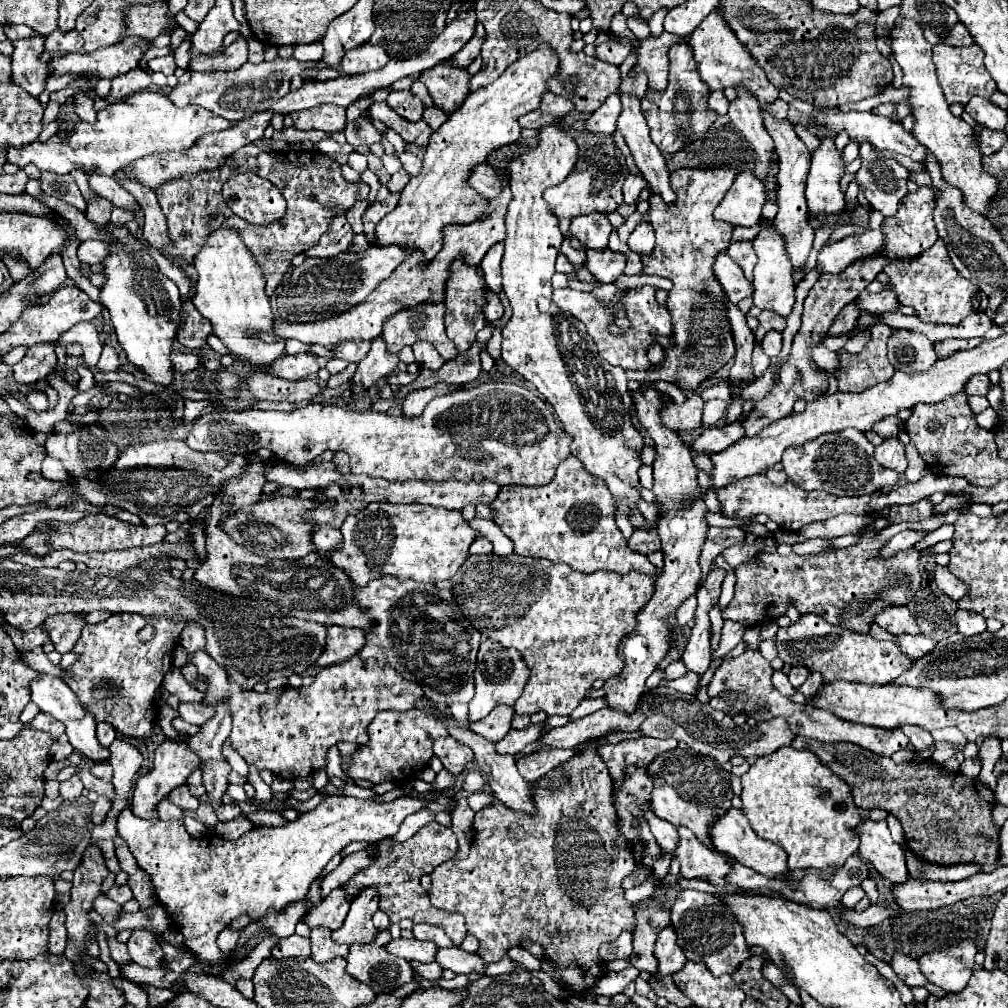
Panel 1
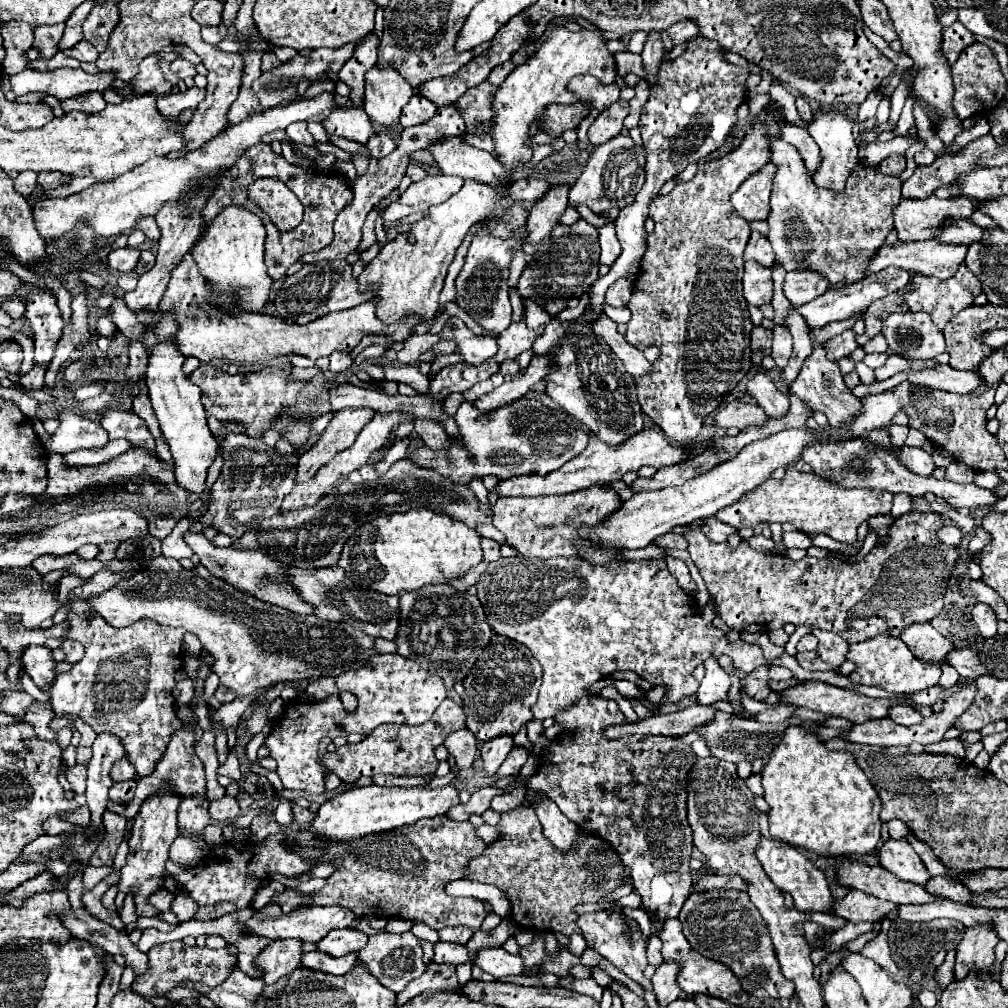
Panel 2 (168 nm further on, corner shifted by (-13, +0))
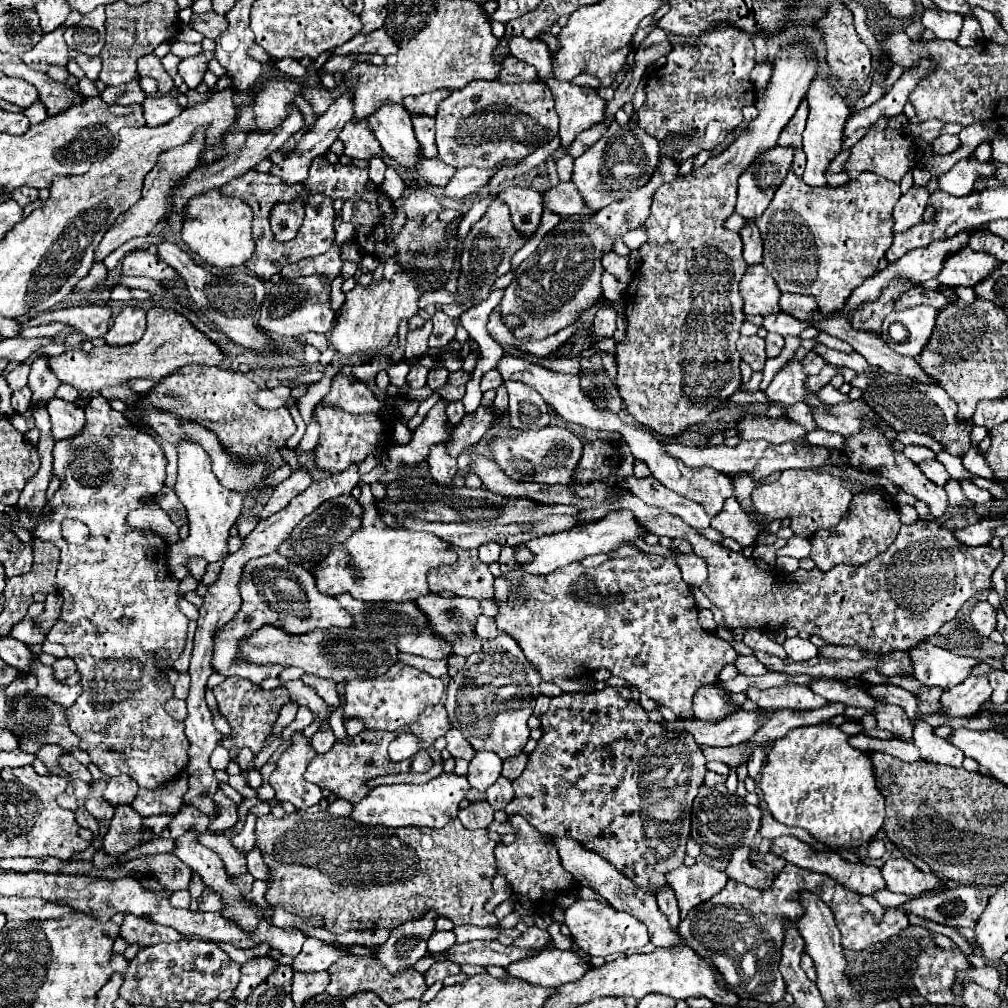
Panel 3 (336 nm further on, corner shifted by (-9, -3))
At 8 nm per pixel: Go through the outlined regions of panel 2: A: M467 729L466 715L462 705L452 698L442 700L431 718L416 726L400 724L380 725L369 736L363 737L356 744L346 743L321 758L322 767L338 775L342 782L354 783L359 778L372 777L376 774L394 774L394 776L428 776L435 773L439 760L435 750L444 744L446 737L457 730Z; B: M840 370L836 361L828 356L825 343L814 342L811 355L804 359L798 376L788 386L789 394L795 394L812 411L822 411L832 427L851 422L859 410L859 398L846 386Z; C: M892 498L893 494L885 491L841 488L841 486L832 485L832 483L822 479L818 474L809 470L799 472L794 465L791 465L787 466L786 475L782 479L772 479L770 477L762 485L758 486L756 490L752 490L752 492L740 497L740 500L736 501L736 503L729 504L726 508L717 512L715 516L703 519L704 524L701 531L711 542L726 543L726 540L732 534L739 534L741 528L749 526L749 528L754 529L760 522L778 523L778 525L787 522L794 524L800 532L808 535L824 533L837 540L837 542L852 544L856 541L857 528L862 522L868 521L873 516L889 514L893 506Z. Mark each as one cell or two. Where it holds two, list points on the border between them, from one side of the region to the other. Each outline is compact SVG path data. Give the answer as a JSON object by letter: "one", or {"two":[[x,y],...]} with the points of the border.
{"A":"one","B":"one","C":{"two":[[714,516],[726,523],[738,530]]}}

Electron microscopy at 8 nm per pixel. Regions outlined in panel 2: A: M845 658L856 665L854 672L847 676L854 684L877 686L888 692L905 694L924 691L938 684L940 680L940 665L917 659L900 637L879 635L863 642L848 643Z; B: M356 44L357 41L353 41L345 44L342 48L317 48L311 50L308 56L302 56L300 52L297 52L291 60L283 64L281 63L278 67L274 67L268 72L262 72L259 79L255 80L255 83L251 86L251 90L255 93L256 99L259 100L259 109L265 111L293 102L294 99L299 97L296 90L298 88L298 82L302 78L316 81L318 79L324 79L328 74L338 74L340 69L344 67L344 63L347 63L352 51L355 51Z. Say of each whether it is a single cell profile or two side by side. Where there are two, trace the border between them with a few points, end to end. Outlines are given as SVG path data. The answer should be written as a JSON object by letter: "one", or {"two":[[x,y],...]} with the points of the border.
{"A":"one","B":"one"}

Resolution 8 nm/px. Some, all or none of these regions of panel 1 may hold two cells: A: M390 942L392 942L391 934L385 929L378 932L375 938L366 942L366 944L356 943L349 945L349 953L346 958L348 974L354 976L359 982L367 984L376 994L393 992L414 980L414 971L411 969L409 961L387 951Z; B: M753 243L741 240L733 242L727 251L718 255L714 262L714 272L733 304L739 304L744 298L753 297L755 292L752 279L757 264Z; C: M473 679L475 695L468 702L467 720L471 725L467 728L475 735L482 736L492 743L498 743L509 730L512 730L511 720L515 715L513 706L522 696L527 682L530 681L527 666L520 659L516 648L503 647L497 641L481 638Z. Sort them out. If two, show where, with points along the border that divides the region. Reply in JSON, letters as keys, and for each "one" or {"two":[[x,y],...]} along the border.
{"A":"one","B":{"two":[[726,251],[740,267],[743,274],[751,281]]},"C":{"two":[[512,707],[500,704],[482,719],[471,723]]}}

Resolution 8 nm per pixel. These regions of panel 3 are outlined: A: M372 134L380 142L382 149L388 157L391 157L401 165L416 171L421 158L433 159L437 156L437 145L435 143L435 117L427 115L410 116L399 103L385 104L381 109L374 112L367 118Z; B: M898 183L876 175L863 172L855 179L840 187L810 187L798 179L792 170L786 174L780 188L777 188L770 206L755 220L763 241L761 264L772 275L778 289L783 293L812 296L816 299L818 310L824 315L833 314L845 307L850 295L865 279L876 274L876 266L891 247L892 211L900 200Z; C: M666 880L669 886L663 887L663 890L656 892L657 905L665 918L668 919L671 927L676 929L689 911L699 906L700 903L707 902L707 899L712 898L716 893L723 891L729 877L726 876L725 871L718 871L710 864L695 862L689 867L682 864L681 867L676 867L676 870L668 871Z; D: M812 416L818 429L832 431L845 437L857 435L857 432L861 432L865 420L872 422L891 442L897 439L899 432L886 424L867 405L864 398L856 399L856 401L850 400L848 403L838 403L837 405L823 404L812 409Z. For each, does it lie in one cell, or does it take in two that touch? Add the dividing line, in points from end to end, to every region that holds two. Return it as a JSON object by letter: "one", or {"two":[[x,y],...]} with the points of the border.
{"A":{"two":[[411,116],[410,120],[414,136],[422,156]]},"B":"one","C":{"two":[[669,885],[673,890],[681,919]]},"D":"one"}

